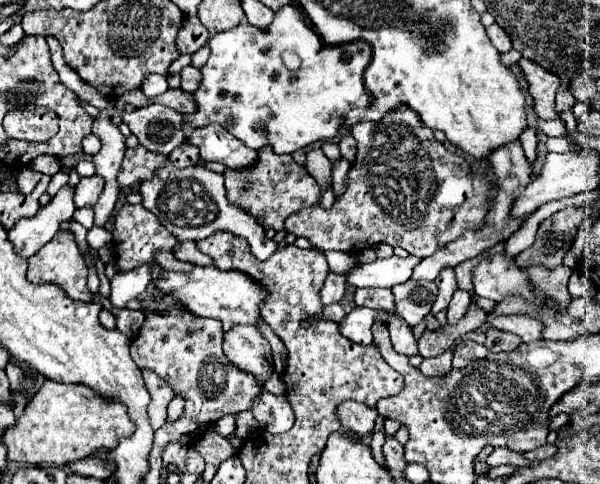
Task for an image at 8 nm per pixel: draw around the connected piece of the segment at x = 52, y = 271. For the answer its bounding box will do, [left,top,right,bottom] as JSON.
[27,229,93,303]

